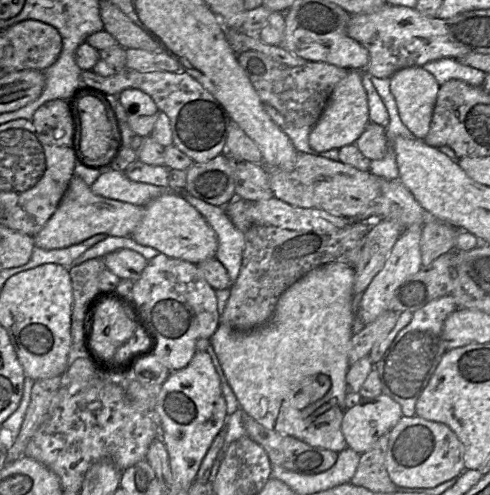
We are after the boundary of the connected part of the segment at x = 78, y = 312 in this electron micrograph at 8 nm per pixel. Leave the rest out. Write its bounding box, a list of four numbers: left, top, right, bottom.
[67,258,106,366]

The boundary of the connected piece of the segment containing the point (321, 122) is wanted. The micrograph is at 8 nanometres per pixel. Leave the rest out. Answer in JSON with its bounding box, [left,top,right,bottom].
[309,70,369,152]

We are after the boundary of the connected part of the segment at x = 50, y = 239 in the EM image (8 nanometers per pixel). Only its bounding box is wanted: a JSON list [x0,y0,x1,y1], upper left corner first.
[34,174,145,250]

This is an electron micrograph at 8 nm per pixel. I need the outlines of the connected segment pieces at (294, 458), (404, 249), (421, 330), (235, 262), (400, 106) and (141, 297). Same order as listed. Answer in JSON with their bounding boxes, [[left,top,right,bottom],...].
[[243,411,338,475],[358,225,424,325],[373,294,457,416],[184,193,245,284],[389,66,438,140],[132,254,219,371]]

